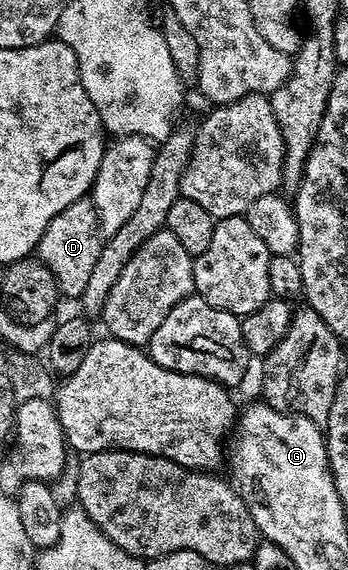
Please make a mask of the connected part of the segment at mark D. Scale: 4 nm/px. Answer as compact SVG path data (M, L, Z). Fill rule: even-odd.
M83 198L72 202L44 230L36 249L37 259L52 270L52 274L58 283L59 293L63 297L81 297L84 286L88 286L88 277L92 275L92 269L96 267L96 258L100 258L104 240L100 235L98 226L98 212L94 209L94 201L90 198Z

